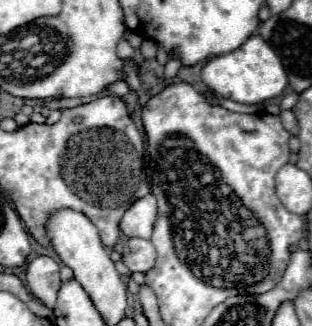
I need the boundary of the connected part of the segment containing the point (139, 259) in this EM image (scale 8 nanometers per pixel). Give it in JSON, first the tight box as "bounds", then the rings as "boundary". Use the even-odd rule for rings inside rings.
{"bounds":[121,239,155,273],"boundary":[[[127,239],[121,255],[123,255],[121,261],[131,271],[147,273],[155,263],[155,247],[147,239]]]}

